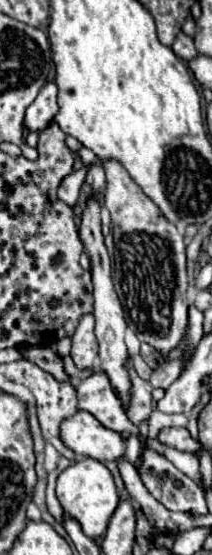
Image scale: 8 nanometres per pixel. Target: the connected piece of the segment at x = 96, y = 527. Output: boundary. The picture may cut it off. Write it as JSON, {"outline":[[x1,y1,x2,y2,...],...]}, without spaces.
{"outline":[[85,457,83,461,75,461,69,465,57,479,57,499,67,515,79,521,83,533,87,537,101,537,107,531,109,519,119,505,119,491,113,481,111,471,97,459]]}

